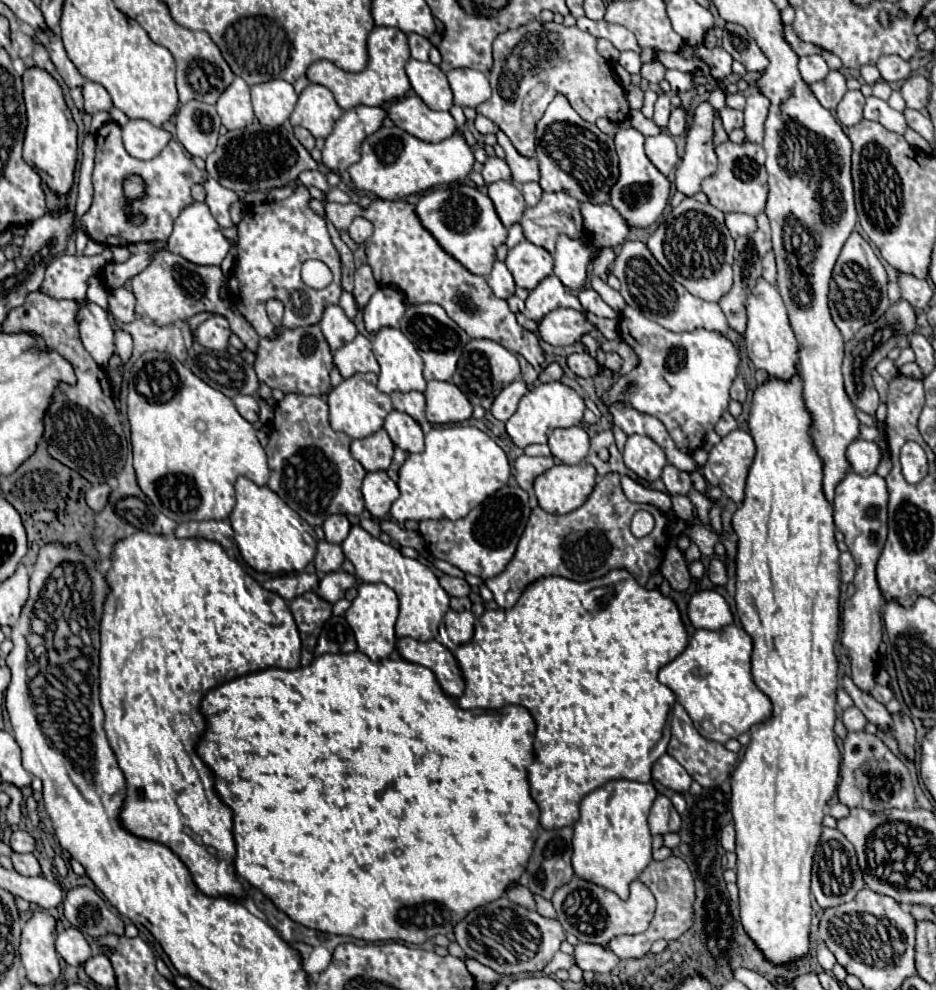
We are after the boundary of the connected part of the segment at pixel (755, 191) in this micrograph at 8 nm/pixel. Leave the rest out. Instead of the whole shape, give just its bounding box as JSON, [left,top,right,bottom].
[702,139,768,215]

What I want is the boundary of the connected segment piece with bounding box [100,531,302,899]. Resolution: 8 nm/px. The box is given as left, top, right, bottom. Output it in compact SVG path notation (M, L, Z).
M138 531L138 533L134 533L134 535L116 543L112 563L114 563L114 567L106 573L110 593L106 597L104 617L102 617L102 623L100 623L100 639L102 639L102 647L100 647L100 701L102 701L102 709L106 713L106 721L104 721L106 737L110 741L110 747L114 751L118 765L124 771L124 777L126 777L126 783L128 783L128 793L126 793L126 801L124 801L122 815L120 815L122 823L130 833L134 833L138 837L152 839L152 841L158 841L158 843L164 843L166 847L170 847L184 861L184 865L190 869L198 889L202 893L206 893L208 897L216 897L216 893L218 893L218 897L244 899L248 895L248 891L240 883L236 869L234 869L236 843L234 843L234 835L232 835L232 809L220 801L220 797L214 789L214 773L196 753L196 745L206 731L206 719L200 713L200 703L210 689L226 683L226 681L232 681L236 677L256 673L256 671L264 671L264 669L270 669L270 667L298 669L300 667L300 649L302 649L298 627L294 623L294 617L292 617L286 601L280 595L274 595L272 591L262 589L238 565L238 561L230 559L226 555L226 551L214 541L178 539L174 535L150 535L146 531Z

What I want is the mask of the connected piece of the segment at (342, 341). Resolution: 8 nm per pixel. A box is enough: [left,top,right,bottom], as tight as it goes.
[320,305,358,351]

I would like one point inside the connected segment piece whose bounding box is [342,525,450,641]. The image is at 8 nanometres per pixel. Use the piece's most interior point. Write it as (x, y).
(423, 603)

